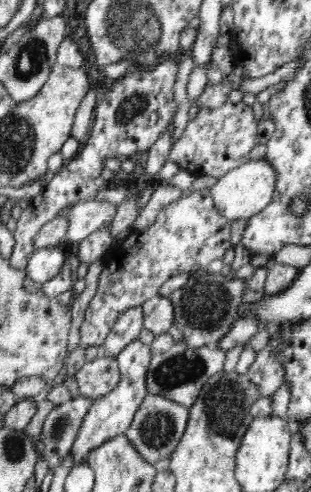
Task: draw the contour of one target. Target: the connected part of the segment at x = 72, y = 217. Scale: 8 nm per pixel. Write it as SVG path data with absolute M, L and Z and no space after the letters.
M94 199L73 204L65 213L69 221L66 242L81 243L103 226L109 226L117 213L117 207L109 201Z

